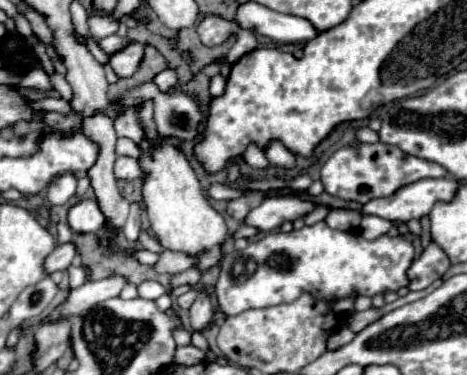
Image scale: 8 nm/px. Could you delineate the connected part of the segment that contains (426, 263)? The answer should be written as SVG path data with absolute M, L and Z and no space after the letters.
M430 242L428 248L422 252L422 256L418 260L414 260L408 270L408 276L412 280L410 290L428 288L434 280L442 278L444 270L448 270L448 268L450 268L450 260L444 254L444 250L440 250L440 246L436 246L436 242Z

